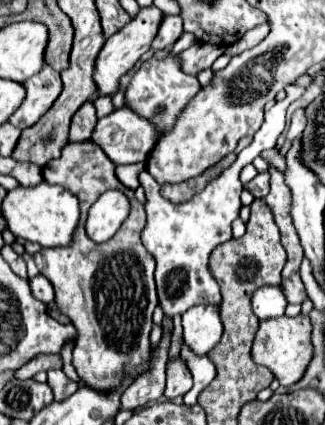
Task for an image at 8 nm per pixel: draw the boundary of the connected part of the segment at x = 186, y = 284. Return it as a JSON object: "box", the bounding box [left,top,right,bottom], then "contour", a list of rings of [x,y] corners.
{"box":[138,84,304,316],"contour":[[[294,84],[286,86],[286,98],[272,106],[272,110],[266,112],[262,128],[254,134],[254,140],[250,146],[246,146],[236,160],[214,180],[208,182],[208,186],[192,196],[188,202],[172,204],[160,194],[160,186],[152,176],[148,176],[146,170],[138,174],[138,182],[146,192],[146,228],[142,230],[142,244],[144,248],[154,256],[156,260],[156,286],[158,286],[158,300],[164,308],[166,316],[182,314],[184,310],[192,308],[194,304],[220,304],[220,288],[212,274],[208,272],[208,258],[216,246],[222,242],[228,242],[232,238],[230,224],[238,218],[240,212],[240,194],[242,194],[242,182],[240,182],[240,170],[250,164],[254,158],[260,156],[262,150],[274,148],[278,136],[282,134],[286,126],[286,110],[288,106],[302,96],[304,88],[298,88]]]}

